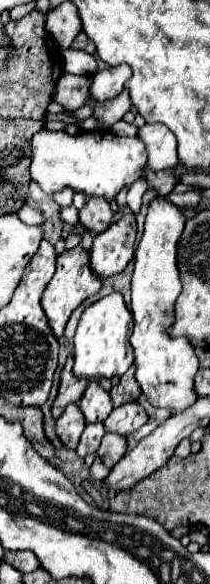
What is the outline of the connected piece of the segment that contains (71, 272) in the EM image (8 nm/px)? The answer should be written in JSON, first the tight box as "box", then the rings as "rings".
{"box":[41,246,101,340],"rings":[[[79,246],[71,252],[63,252],[57,258],[57,270],[55,270],[55,274],[53,274],[51,282],[47,284],[43,298],[41,298],[41,308],[49,320],[49,328],[57,336],[57,340],[63,336],[65,324],[67,324],[69,316],[73,314],[73,310],[77,306],[81,306],[89,296],[93,296],[99,288],[101,288],[101,280],[97,276],[93,276],[93,272],[89,268],[89,254],[83,252]]]}

